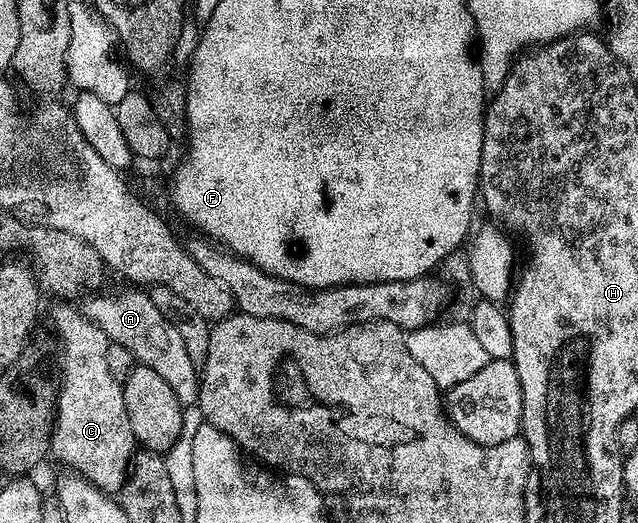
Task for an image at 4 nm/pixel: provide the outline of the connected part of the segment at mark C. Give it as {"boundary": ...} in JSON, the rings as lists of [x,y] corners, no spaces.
{"boundary":[[[60,305],[64,307],[56,307],[52,311],[52,327],[56,330],[56,335],[60,338],[60,367],[64,370],[64,376],[59,376],[58,379],[58,394],[56,396],[56,421],[52,424],[52,446],[50,448],[51,454],[57,455],[62,462],[65,463],[65,468],[71,469],[75,474],[83,477],[92,483],[98,490],[105,493],[119,492],[121,485],[126,481],[128,476],[128,469],[132,466],[132,456],[138,450],[138,444],[134,433],[130,429],[130,417],[126,417],[126,401],[124,400],[124,389],[121,383],[114,381],[114,376],[110,374],[110,368],[106,366],[106,349],[109,341],[106,333],[102,333],[102,329],[98,329],[98,325],[94,325],[88,320],[88,316],[84,314],[83,310],[72,308],[72,305]]]}

